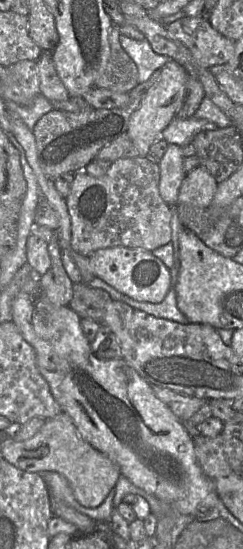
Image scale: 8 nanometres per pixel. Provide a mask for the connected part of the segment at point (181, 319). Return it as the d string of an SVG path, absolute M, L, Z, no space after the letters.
M173 245L173 260L174 263L169 268L171 275L170 288L165 298L159 303L136 301L129 296L120 293L105 281L97 277L93 278L87 285L93 288L103 289L111 296L112 300L126 303L127 305L153 315L154 317L168 319L181 324L187 324L189 321L178 309L176 301L175 286L180 270L180 250L177 245Z

